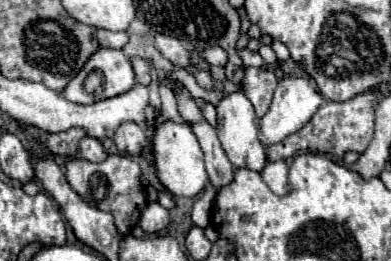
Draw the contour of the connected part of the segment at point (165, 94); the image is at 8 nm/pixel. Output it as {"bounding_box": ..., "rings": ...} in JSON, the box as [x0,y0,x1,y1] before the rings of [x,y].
{"bounding_box":[159,85,189,125],"rings":[[[159,85],[159,92],[162,109],[161,115],[159,116],[159,124],[171,120],[175,121],[175,123],[185,123],[185,125],[189,125],[189,123],[179,115],[179,111],[177,111],[177,101],[173,91],[163,85]]]}

